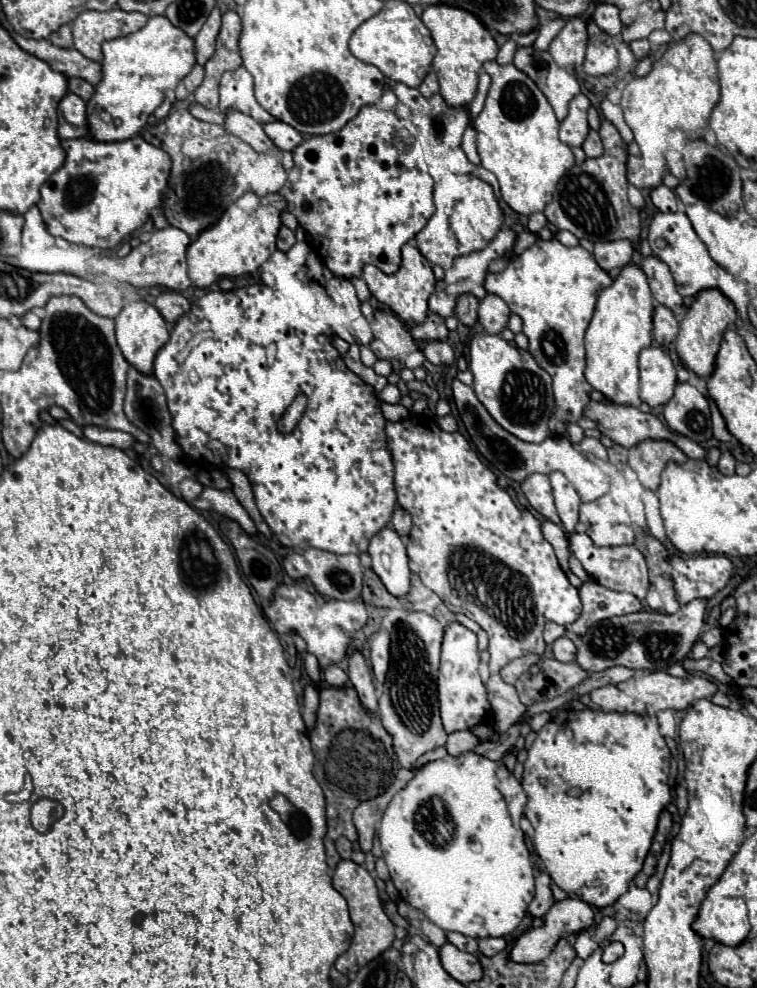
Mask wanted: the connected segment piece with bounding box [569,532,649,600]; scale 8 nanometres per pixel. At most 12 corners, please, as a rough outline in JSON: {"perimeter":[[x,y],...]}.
{"perimeter":[[571,534],[585,572],[617,592],[645,600],[649,576],[637,546],[591,544]]}

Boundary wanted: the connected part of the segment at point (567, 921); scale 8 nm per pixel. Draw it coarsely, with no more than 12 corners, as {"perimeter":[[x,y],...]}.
{"perimeter":[[579,898],[549,908],[517,938],[515,962],[541,962],[559,938],[591,926]]}

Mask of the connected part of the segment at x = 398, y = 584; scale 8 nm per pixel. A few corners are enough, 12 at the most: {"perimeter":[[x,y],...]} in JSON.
{"perimeter":[[383,528],[369,542],[373,570],[387,590],[409,592],[401,536]]}

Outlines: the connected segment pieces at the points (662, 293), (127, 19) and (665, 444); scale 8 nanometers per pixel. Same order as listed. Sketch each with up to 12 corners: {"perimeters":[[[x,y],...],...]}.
{"perimeters":[[[645,256],[653,298],[677,316],[685,314],[671,270],[657,256]],[[87,10],[73,22],[75,48],[101,62],[101,44],[147,24],[141,12]],[[643,440],[629,450],[629,466],[657,490],[669,460],[687,456],[669,440]]]}

